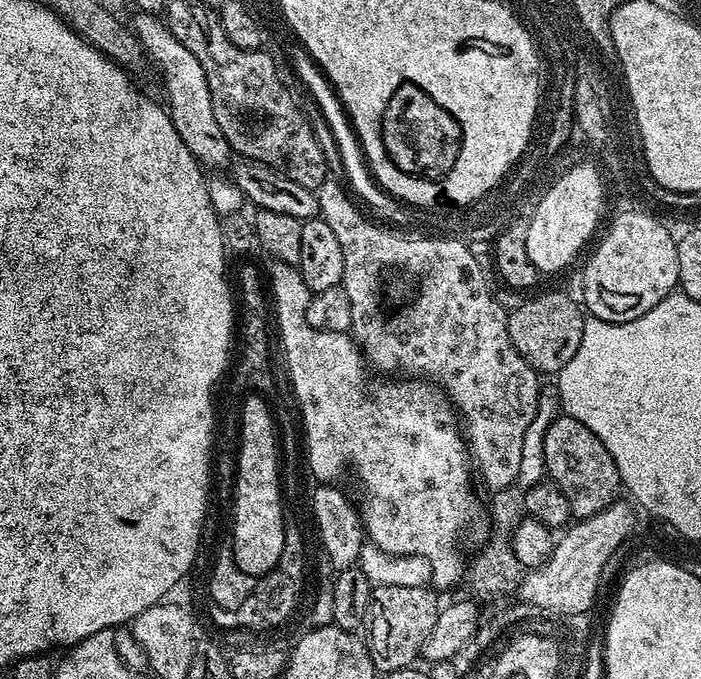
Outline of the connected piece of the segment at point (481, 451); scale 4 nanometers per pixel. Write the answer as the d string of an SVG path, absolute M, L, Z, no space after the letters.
M329 178L322 182L320 188L315 189L318 206L320 207L319 219L326 222L326 226L330 226L330 230L334 230L334 235L338 237L338 243L342 245L342 262L344 263L344 278L342 287L345 290L346 298L349 299L350 314L352 320L350 335L356 341L365 361L369 365L372 364L377 368L380 374L395 374L400 378L423 378L437 386L446 393L452 402L453 409L458 417L458 423L462 429L465 445L468 449L471 467L474 469L475 475L478 477L478 485L469 490L464 498L468 513L463 513L460 520L462 527L459 535L459 544L461 549L468 549L471 553L480 552L485 544L486 535L489 533L490 526L495 527L498 520L494 516L494 500L498 494L502 494L507 489L520 489L517 482L518 465L522 459L522 438L526 438L526 430L530 427L530 421L533 420L538 406L538 398L540 397L541 381L538 382L538 373L533 370L528 363L518 354L518 350L514 350L514 342L510 342L510 334L508 333L508 312L498 301L492 297L492 292L488 289L486 274L478 264L474 262L474 257L470 254L467 243L463 240L450 240L441 238L439 235L426 234L426 236L403 236L403 231L393 230L391 227L383 226L379 228L376 224L371 224L358 209L352 205L353 197L346 193L345 185L339 184L335 178Z

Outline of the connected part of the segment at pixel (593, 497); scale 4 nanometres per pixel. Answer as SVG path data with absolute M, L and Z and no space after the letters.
M567 414L557 416L554 422L550 422L550 430L546 430L544 439L544 453L546 454L547 479L566 494L566 502L570 506L573 517L583 518L593 516L602 510L606 510L617 499L616 491L621 491L620 475L618 466L614 466L614 458L610 458L610 450L602 446L602 442L593 434L589 428L582 426L578 418Z

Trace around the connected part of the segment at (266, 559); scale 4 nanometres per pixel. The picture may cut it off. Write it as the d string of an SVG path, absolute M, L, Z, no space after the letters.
M234 482L236 509L232 512L232 553L246 574L257 578L274 568L282 554L284 540L284 511L282 496L272 496L272 486L248 486Z

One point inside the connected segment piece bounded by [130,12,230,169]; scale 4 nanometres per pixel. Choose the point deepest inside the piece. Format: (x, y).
(189, 104)

